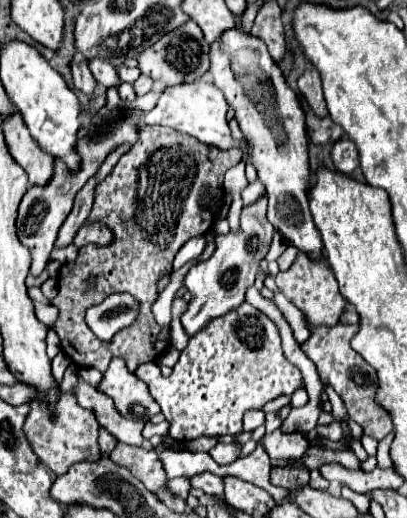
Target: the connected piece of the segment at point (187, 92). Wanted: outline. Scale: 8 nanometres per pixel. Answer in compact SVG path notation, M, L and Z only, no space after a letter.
M202 77L194 83L178 83L178 85L166 87L162 91L156 107L144 115L144 123L146 125L166 125L166 127L172 127L172 129L192 135L206 145L230 149L230 147L238 147L240 143L236 143L230 137L226 111L228 111L228 103L226 103L224 95L210 81L206 81Z

